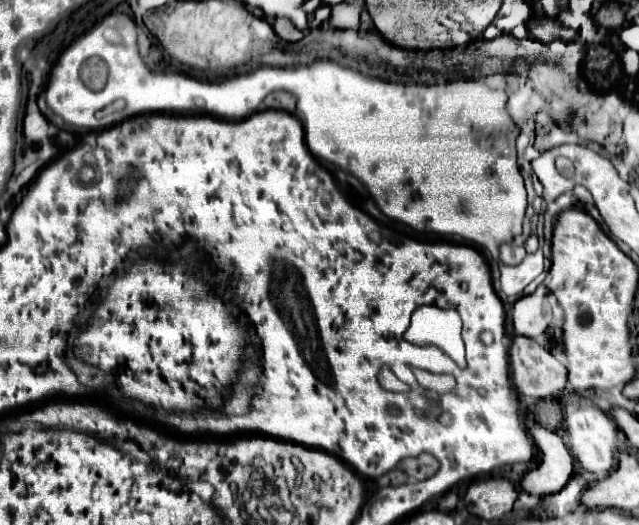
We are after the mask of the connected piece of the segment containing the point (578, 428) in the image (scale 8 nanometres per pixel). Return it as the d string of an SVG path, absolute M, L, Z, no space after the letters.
M592 404L580 406L578 410L566 414L566 428L568 428L572 456L578 460L582 470L602 474L602 472L608 472L614 466L614 450L616 450L618 428L616 428L614 420L606 412L598 410Z

